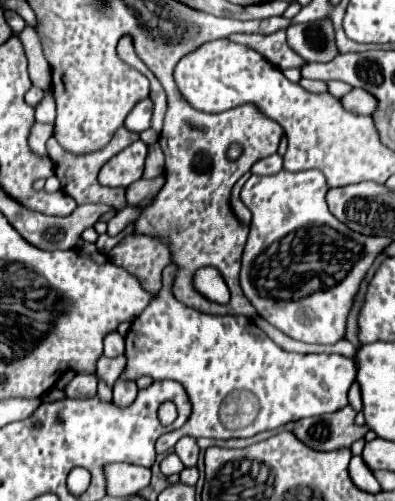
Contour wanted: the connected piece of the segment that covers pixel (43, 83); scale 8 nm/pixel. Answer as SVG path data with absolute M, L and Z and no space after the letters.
M26 25L18 33L18 39L24 45L24 51L26 51L26 57L28 57L28 67L34 73L32 85L40 87L40 89L46 89L50 85L50 65L42 55L42 47L40 47L40 41L36 37L36 31L30 25Z

